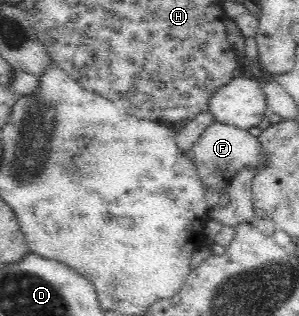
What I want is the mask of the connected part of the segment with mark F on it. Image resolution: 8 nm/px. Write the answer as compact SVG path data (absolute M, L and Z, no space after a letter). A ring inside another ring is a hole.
M218 122L210 124L200 135L200 138L194 144L192 150L194 157L192 159L197 173L205 187L214 187L223 194L228 192L228 186L232 182L231 178L244 168L259 169L267 163L267 156L263 154L263 148L256 136L253 136L248 130L241 130L232 125L224 125Z

